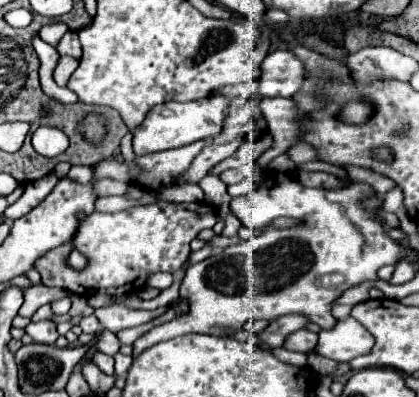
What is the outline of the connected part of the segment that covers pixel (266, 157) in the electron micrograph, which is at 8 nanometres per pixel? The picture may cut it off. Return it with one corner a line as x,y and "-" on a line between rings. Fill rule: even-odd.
262,99
260,101
260,111
268,123
268,131
274,137
274,145
260,157
256,159
254,167
264,171
268,167
268,163
282,155
288,147
292,147
298,135
298,125
304,117
304,113
298,113
294,103
290,99

